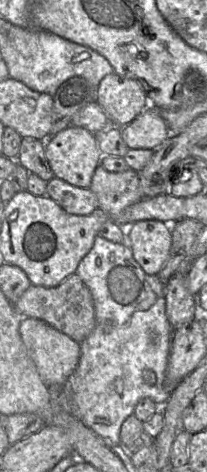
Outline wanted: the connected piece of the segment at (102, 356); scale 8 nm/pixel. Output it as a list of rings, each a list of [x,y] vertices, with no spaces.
[[[100,235],[95,237],[93,247],[80,261],[76,269],[76,273],[87,285],[92,294],[95,307],[96,325],[89,336],[80,342],[81,355],[78,361],[78,365],[73,374],[67,380],[68,391],[71,400],[71,414],[79,421],[81,421],[86,427],[94,431],[106,443],[119,445],[121,425],[130,415],[134,414],[135,407],[141,399],[149,398],[158,406],[163,407],[171,395],[165,389],[165,376],[171,352],[174,328],[170,324],[166,313],[166,284],[164,284],[158,275],[149,275],[142,269],[139,263],[135,260],[131,247],[128,243],[112,242]]]

